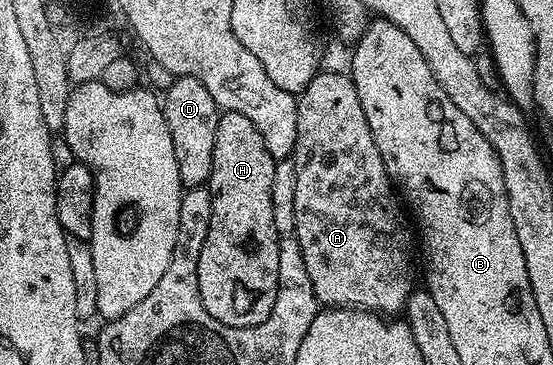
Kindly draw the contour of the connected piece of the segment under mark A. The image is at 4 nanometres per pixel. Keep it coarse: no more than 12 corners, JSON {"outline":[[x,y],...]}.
{"outline":[[346,73],[298,94],[317,302],[396,315],[414,233]]}

